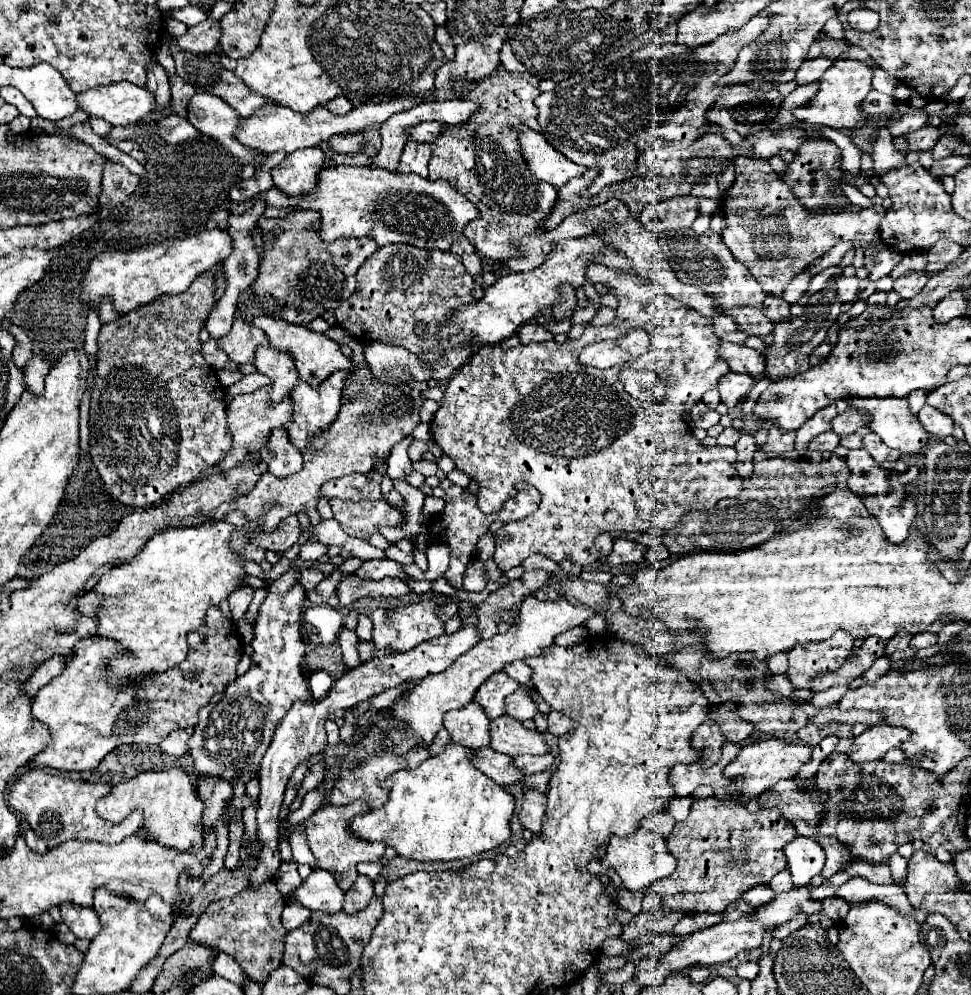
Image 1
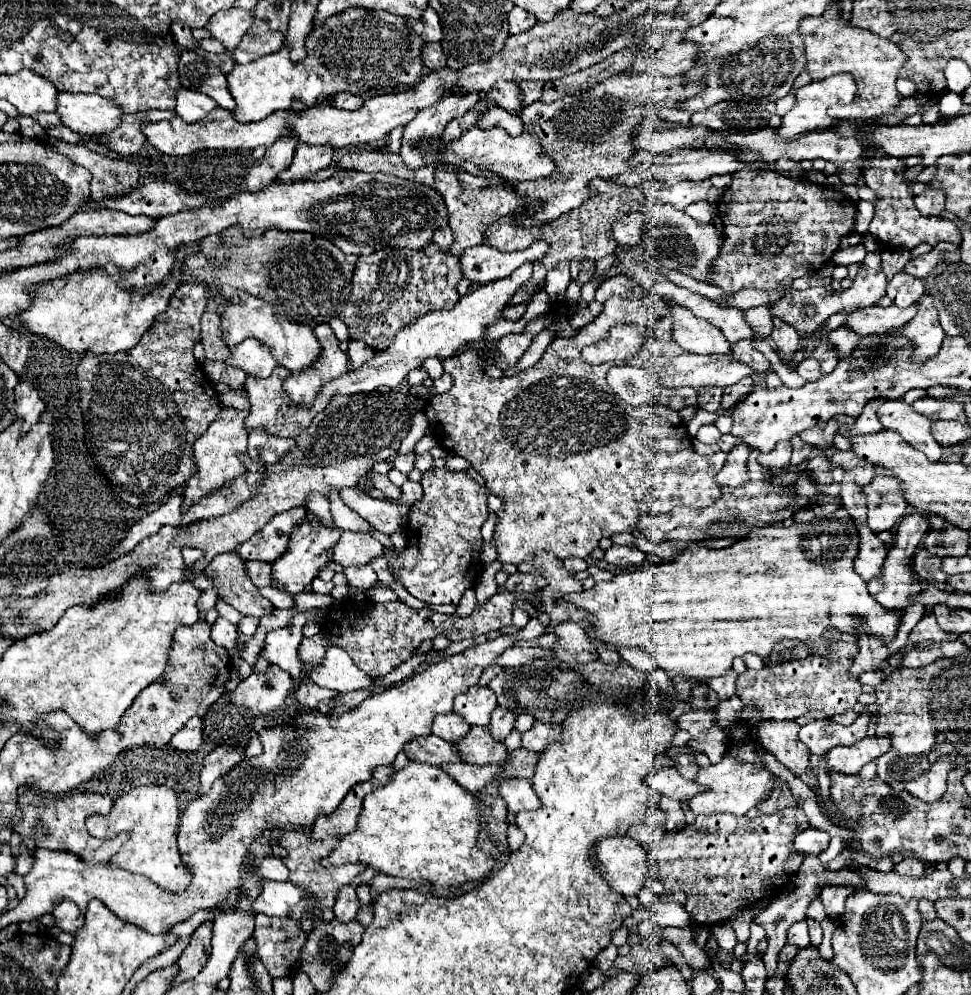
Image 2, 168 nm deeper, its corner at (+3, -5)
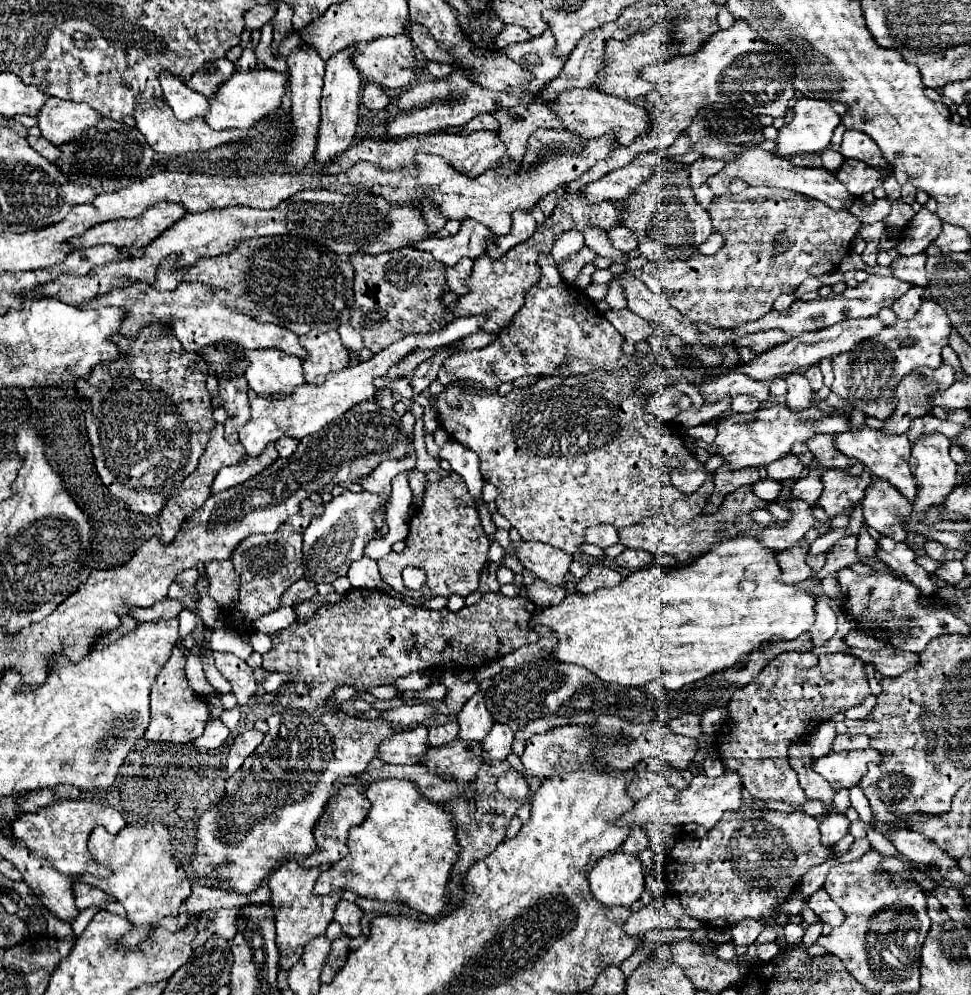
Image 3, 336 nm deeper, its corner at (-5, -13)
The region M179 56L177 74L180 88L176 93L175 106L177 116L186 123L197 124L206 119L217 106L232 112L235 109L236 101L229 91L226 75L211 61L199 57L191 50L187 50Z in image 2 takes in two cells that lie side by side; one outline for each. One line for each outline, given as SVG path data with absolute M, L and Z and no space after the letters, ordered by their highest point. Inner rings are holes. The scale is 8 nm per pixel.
M191 50L179 56L177 74L180 88L208 95L218 107L232 112L236 101L229 91L226 75L211 61L199 57Z
M179 88L176 93L175 111L186 123L197 124L209 116L217 108L215 100L208 95Z

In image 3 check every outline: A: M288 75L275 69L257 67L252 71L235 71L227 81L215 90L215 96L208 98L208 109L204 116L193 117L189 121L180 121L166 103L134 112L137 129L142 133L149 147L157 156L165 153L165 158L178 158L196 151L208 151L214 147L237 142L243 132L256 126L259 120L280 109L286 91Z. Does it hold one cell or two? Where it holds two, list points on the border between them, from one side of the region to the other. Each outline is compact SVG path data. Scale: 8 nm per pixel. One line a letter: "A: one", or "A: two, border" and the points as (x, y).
A: two, border (203, 116), (202, 118), (216, 130), (237, 128), (243, 131)

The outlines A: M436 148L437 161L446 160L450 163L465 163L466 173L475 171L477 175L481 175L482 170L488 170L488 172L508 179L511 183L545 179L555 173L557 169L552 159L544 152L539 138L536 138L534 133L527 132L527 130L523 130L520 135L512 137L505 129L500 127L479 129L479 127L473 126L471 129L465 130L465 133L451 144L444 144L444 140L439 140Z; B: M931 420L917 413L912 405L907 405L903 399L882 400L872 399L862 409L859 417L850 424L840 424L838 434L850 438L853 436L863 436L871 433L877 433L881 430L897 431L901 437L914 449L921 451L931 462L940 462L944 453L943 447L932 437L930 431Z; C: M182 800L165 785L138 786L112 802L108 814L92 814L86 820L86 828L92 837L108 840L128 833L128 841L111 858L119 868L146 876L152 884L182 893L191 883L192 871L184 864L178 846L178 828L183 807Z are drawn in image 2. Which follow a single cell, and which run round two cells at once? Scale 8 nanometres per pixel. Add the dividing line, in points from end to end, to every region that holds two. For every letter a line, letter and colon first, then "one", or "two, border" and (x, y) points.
A: one
B: two, border (881, 399), (878, 404), (878, 415), (883, 429)
C: one

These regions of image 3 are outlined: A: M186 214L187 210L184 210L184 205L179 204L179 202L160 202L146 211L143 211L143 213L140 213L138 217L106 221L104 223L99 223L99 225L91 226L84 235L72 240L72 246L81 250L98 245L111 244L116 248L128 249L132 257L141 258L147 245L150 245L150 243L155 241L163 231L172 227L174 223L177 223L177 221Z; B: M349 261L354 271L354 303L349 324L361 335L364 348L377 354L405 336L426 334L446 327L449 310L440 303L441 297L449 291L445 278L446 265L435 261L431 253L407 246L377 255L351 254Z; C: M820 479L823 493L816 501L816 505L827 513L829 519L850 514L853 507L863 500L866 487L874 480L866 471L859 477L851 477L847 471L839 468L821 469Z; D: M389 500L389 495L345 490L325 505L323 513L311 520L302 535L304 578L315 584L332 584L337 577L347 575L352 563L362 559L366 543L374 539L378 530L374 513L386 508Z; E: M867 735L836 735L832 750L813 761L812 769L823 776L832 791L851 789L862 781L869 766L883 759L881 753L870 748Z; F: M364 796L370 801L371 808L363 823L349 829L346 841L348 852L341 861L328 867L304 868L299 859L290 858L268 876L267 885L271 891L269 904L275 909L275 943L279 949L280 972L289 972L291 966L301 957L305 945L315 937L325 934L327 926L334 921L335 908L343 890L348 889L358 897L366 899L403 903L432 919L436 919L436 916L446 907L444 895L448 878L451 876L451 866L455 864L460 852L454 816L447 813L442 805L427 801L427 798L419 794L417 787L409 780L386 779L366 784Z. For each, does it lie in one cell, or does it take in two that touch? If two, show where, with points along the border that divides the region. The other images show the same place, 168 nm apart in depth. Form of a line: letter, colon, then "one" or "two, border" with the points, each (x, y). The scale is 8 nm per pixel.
A: one
B: one
C: one
D: one
E: two, border (869, 748), (850, 750), (832, 750)
F: two, border (325, 867), (318, 874), (312, 891), (316, 895), (327, 894), (336, 889), (340, 891)

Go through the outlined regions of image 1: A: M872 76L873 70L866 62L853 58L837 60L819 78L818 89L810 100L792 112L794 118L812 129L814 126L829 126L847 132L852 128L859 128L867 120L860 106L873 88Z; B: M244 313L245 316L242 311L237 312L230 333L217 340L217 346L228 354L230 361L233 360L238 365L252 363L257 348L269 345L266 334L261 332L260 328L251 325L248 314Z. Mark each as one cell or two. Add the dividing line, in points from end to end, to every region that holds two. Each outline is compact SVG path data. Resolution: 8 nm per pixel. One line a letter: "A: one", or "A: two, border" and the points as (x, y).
A: one
B: one

